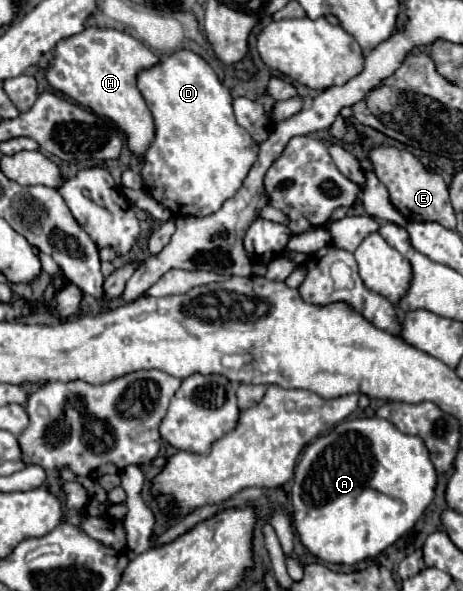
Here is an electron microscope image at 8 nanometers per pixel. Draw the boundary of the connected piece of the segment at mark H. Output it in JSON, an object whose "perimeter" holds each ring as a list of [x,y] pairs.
{"perimeter":[[[89,27],[55,47],[49,65],[45,67],[45,77],[53,89],[69,95],[79,105],[95,111],[95,115],[109,117],[127,137],[127,147],[135,155],[143,155],[155,137],[153,115],[137,89],[137,75],[151,65],[157,65],[159,57],[147,49],[135,37],[115,31]]]}

